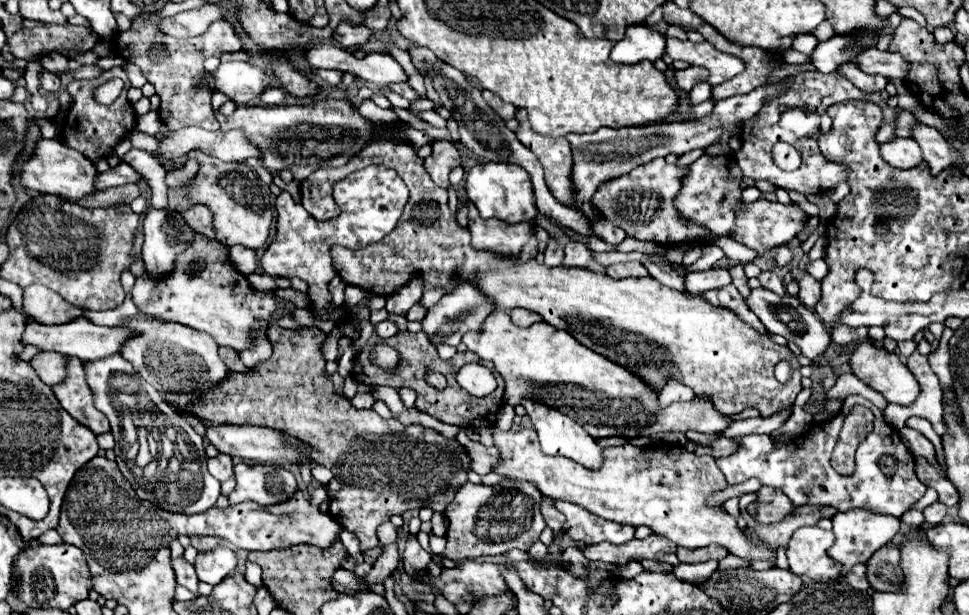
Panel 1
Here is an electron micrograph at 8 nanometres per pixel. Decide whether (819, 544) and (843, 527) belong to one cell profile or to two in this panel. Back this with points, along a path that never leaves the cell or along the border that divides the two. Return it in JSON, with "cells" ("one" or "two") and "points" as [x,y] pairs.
{"cells":"two","points":[[828,581],[835,579],[841,571],[840,564],[837,564],[828,553],[829,548],[834,544],[834,532],[832,530]]}

